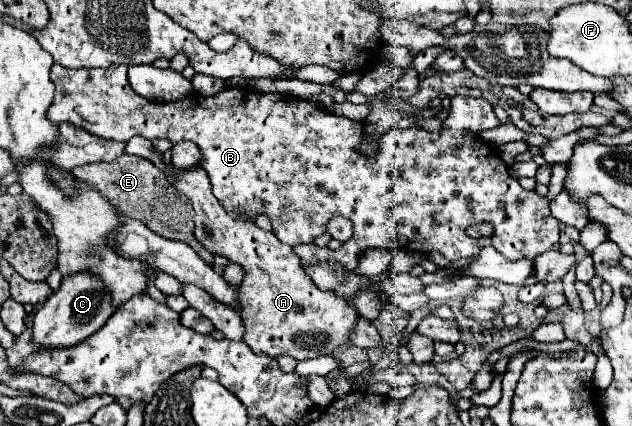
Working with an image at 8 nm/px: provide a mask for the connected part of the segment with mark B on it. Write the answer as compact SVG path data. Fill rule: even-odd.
M53 65L51 81L55 83L55 97L47 111L49 121L67 121L97 137L113 141L129 141L135 135L143 135L145 139L163 137L171 143L193 141L203 153L201 165L209 173L213 195L223 203L223 207L239 215L267 213L277 237L293 247L313 243L315 237L325 233L325 223L337 215L351 219L353 237L345 241L341 249L323 255L323 259L339 261L347 269L357 269L361 253L371 247L415 251L421 255L439 251L445 259L457 261L477 255L483 245L491 245L501 255L515 261L523 257L535 259L559 241L559 221L551 215L547 197L523 189L519 181L511 177L509 167L493 147L467 135L467 131L479 133L501 125L491 103L485 99L463 95L452 97L449 117L441 133L429 133L419 127L393 127L381 135L377 153L365 155L359 149L365 141L363 123L335 115L319 103L293 95L261 93L251 87L229 87L211 97L195 93L171 103L153 103L131 89L127 81L127 65L109 69L63 69L63 65ZM479 223L489 223L493 233L479 239L467 237L465 229Z

